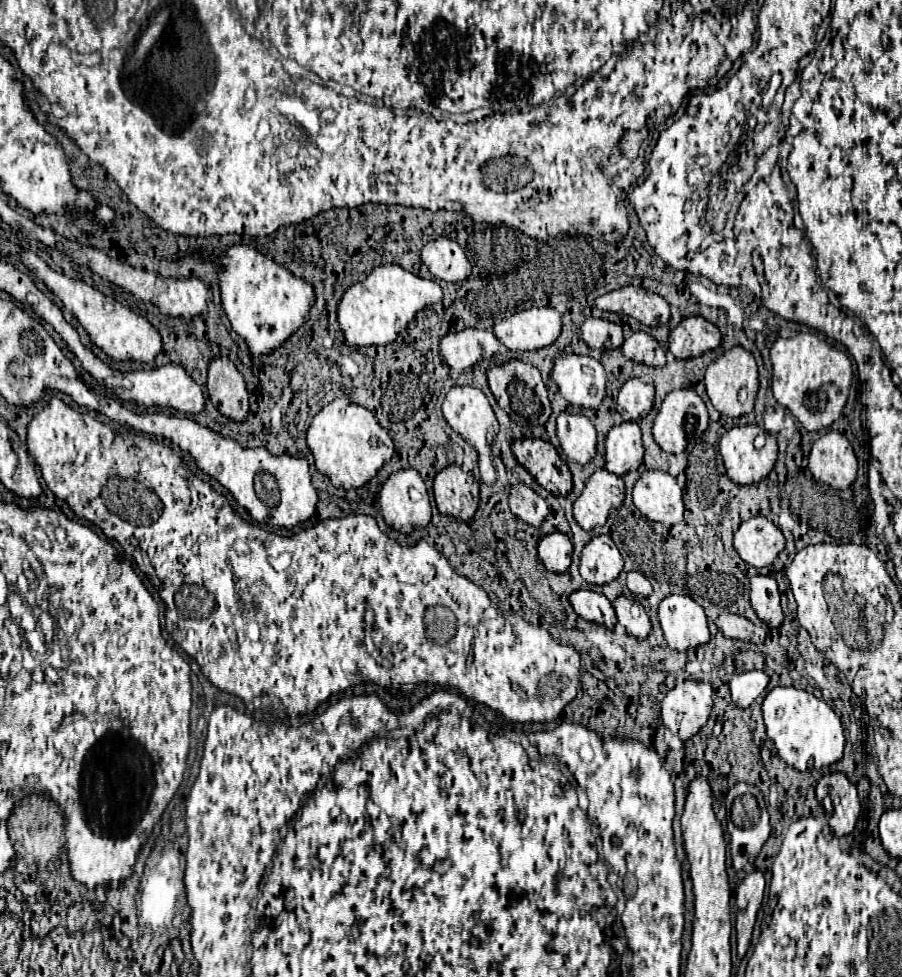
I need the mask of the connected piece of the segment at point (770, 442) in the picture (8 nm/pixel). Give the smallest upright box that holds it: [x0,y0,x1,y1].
[719,426,777,486]

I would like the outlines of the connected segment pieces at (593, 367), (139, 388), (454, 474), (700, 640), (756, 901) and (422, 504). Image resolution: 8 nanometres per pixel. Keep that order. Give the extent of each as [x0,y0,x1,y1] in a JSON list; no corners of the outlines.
[[553,354,607,408],[114,364,205,414],[433,464,479,520],[659,594,711,652],[735,870,765,958],[379,468,431,534]]

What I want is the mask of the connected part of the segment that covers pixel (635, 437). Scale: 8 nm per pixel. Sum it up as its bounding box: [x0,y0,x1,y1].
[605,422,645,476]

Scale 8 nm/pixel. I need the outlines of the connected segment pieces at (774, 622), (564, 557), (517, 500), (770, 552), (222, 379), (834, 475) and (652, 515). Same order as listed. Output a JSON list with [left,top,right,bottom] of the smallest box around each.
[[751,576,783,626],[539,534,573,574],[509,484,549,528],[735,518,785,568],[207,358,249,422],[809,430,857,490],[633,472,683,526]]

